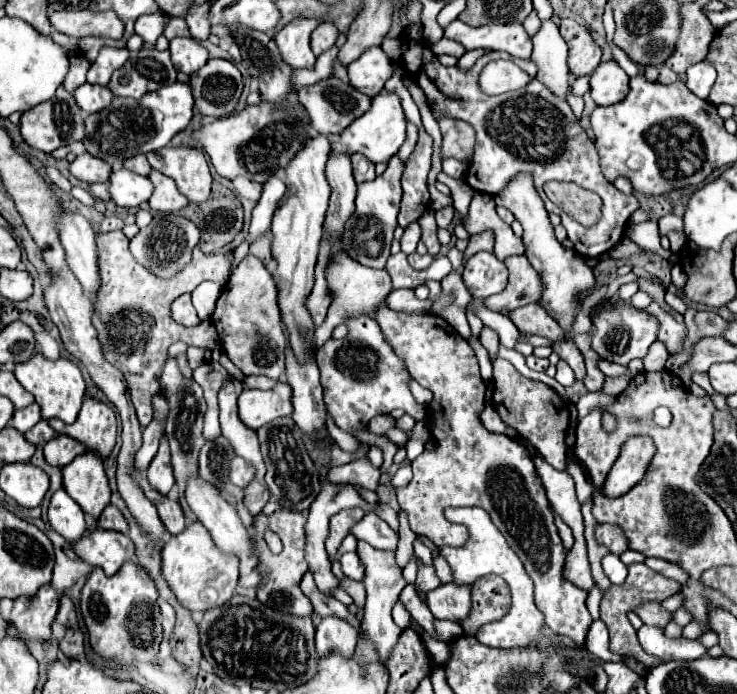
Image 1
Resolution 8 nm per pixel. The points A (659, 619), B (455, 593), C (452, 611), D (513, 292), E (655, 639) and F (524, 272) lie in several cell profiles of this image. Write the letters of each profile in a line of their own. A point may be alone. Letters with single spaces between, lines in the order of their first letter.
A
B C
D F
E

